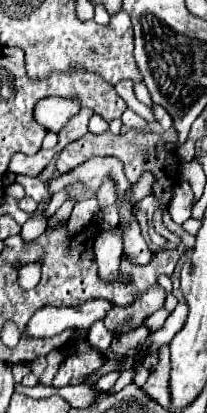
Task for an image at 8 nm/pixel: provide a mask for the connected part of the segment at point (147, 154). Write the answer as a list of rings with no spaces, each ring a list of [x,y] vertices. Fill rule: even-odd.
[[[131,129],[131,131],[119,133],[119,135],[113,135],[111,131],[105,131],[101,135],[87,133],[81,139],[71,141],[59,153],[59,157],[57,157],[57,169],[59,169],[59,173],[65,173],[65,171],[81,165],[83,161],[87,161],[93,155],[115,155],[115,157],[119,157],[123,161],[123,165],[125,165],[125,177],[129,181],[137,181],[143,171],[151,171],[155,175],[155,179],[157,179],[155,185],[153,185],[155,197],[159,197],[163,203],[169,203],[171,201],[171,187],[179,179],[177,177],[177,165],[179,163],[177,163],[175,153],[167,151],[163,145],[165,145],[165,141],[159,135],[151,133],[151,131],[135,131],[135,129]]]

